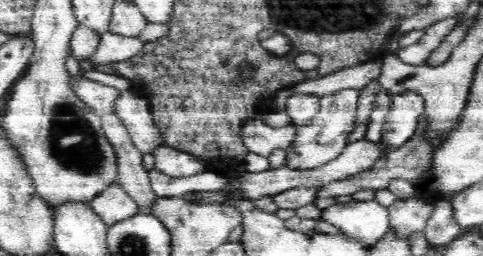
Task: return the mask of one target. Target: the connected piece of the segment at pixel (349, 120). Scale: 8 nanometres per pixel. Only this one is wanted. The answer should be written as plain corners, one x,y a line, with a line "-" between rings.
342,89
320,97
318,114
308,123
297,126
297,138
286,150
286,167
294,170
313,169
337,159
348,144
349,134
356,128
355,118
359,89

